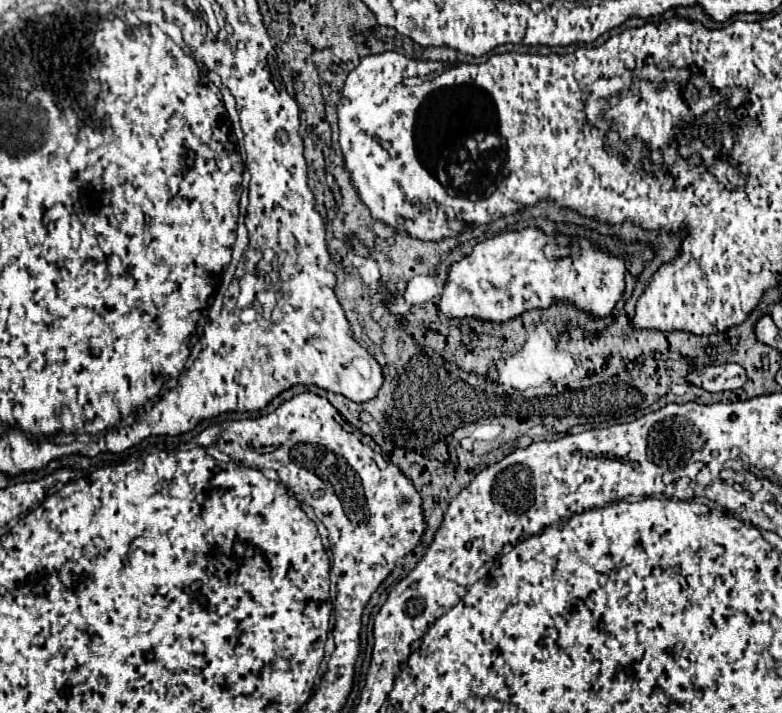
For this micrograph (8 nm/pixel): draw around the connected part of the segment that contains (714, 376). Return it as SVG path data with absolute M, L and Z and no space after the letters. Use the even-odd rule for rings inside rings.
M731 363L727 367L701 367L687 375L689 385L701 387L709 393L743 387L743 379L745 379L745 371L737 363Z

